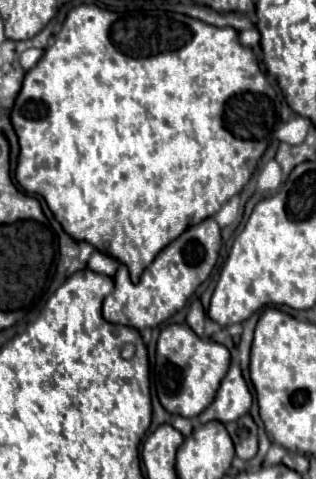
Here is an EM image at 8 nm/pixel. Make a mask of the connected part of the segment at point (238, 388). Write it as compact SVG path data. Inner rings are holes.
M236 362L230 364L228 374L224 376L218 392L216 392L216 400L210 404L210 408L206 408L198 420L200 422L232 422L238 420L242 414L248 414L252 406L252 394L246 386L246 380L238 368Z

